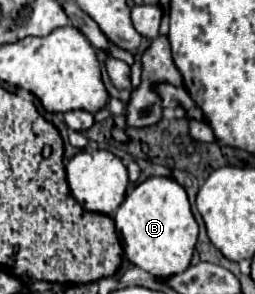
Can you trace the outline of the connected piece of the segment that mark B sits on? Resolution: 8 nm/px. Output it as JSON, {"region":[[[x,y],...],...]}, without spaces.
{"region":[[[148,177],[118,207],[116,231],[128,261],[154,277],[170,277],[182,273],[194,253],[198,239],[198,223],[190,211],[190,203],[182,185],[166,177]]]}

